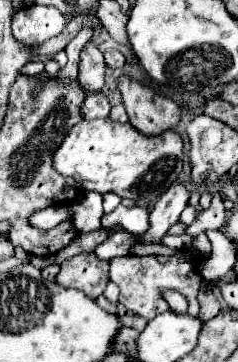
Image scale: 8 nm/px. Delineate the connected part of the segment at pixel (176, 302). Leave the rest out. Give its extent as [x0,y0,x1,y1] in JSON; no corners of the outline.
[166,291,188,313]

